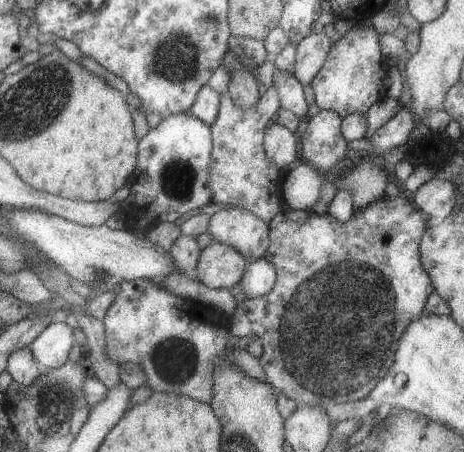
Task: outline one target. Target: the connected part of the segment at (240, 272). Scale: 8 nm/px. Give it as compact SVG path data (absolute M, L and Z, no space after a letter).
M214 242L201 250L194 278L209 289L228 289L239 284L246 272L246 260L231 246Z

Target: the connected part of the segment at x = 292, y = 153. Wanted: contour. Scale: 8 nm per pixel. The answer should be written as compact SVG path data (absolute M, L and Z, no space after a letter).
M275 120L265 130L266 156L280 170L288 171L299 159L300 138Z

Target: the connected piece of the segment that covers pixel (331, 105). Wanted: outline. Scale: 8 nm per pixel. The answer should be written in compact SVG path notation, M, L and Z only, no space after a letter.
M364 21L358 22L342 39L333 42L326 62L311 82L320 109L337 112L343 119L354 113L364 115L374 102L387 97L384 85L388 73L387 58L380 53L379 37L372 24Z

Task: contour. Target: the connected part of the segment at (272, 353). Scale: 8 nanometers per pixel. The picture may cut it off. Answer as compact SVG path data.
M402 194L390 200L388 195L384 195L365 209L358 210L346 222L340 222L334 217L324 213L317 214L314 210L304 209L294 210L288 206L284 208L269 222L270 244L265 252L264 258L276 267L277 281L274 288L261 297L246 298L243 303L237 304L237 309L232 316L231 332L234 336L242 338L248 334L256 335L260 338L263 353L259 357L260 366L266 373L267 382L270 383L278 393L284 394L294 400L299 408L308 406L326 406L328 403L342 404L354 401L362 401L372 392L372 389L382 380L390 370L395 361L395 352L399 347L400 339L405 333L410 322L418 320L425 314L425 306L428 297L435 288L432 279L422 266L419 246L422 235L425 231L424 214L416 210L412 202Z

